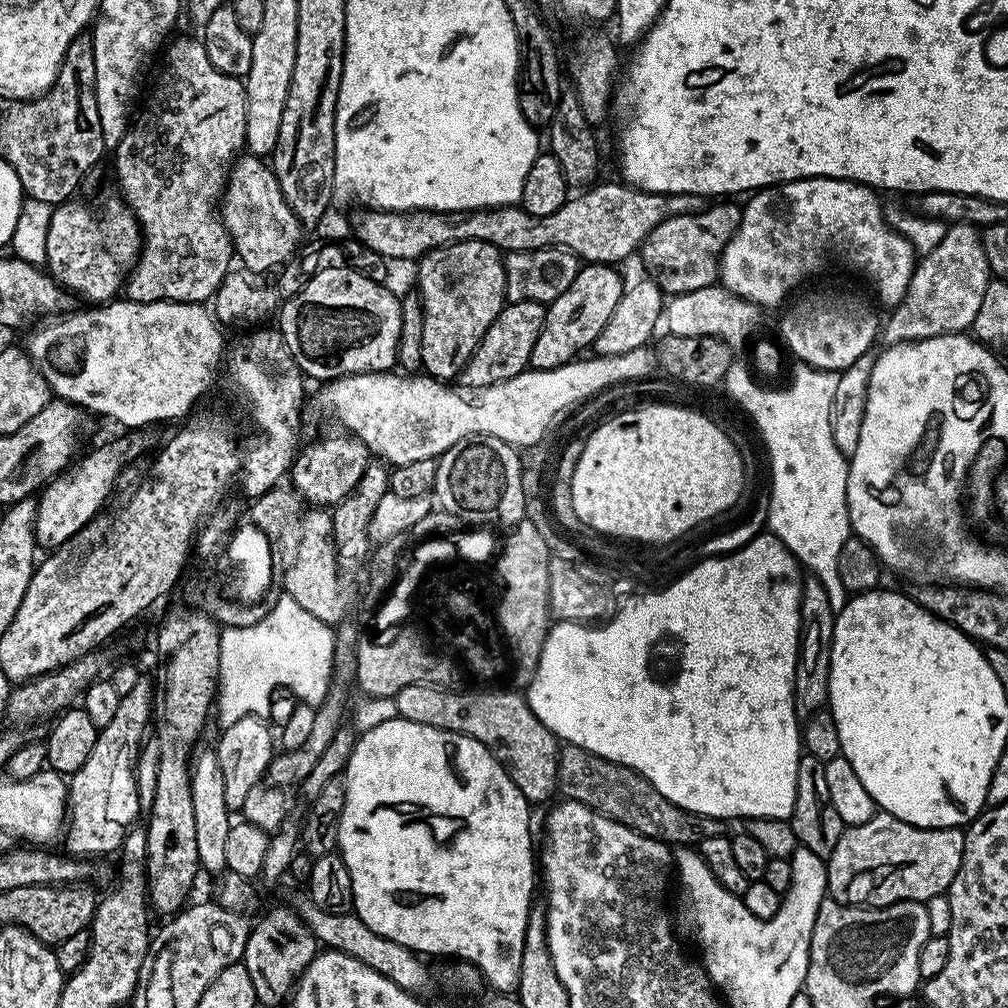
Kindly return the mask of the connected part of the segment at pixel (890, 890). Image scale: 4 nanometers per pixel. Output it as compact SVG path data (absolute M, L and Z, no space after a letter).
M880 810L862 826L845 827L838 838L834 854L826 858L828 896L840 904L870 908L903 900L927 902L947 893L963 853L964 832L960 828L919 828Z

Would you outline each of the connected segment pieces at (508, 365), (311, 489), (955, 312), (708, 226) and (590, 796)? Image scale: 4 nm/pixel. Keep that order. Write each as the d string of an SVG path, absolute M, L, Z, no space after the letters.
M529 300L513 304L505 303L498 318L494 318L490 330L486 330L486 334L480 340L474 362L469 362L460 373L459 383L464 383L465 389L479 390L502 382L506 378L514 378L514 374L525 371L529 367L528 359L534 350L534 342L538 342L545 311L545 305Z
M351 434L328 436L317 442L293 459L290 469L291 487L312 506L335 506L350 493L355 492L366 466L370 463L370 453L363 442Z
M974 224L948 225L942 242L938 242L938 246L934 246L934 250L927 252L922 262L917 263L902 302L889 311L892 313L885 324L883 321L883 343L891 346L909 340L949 336L955 332L967 333L981 309L982 298L993 276L983 249L981 229Z
M712 202L701 208L699 212L672 216L669 220L663 220L661 224L654 226L654 230L645 238L642 253L644 252L644 264L648 267L647 275L655 280L665 293L693 292L713 287L717 283L720 275L720 256L724 252L724 247L730 242L730 238L738 230L742 211L739 203L737 205L724 203L728 202Z
M573 744L561 747L558 752L560 771L558 788L569 800L591 804L598 812L612 817L619 824L633 828L638 834L660 840L669 846L696 846L702 839L701 821L693 812L670 802L643 776L618 764L611 764L600 756L593 756L585 748Z

